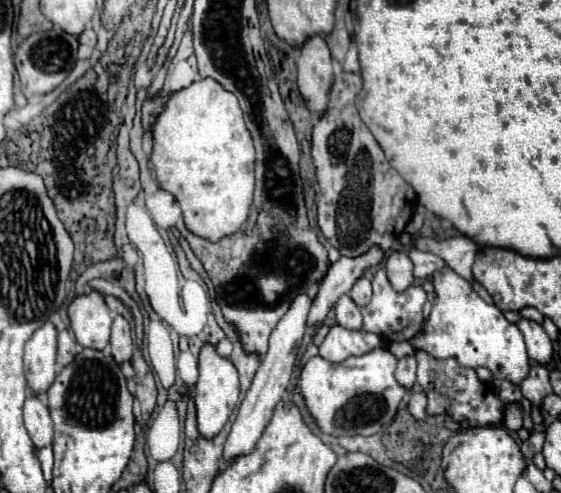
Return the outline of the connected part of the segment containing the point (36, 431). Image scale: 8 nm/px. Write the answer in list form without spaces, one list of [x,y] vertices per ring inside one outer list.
[[[29,395],[23,405],[23,421],[25,429],[31,435],[37,449],[51,445],[53,441],[53,421],[49,415],[49,407],[45,399],[39,395]]]

